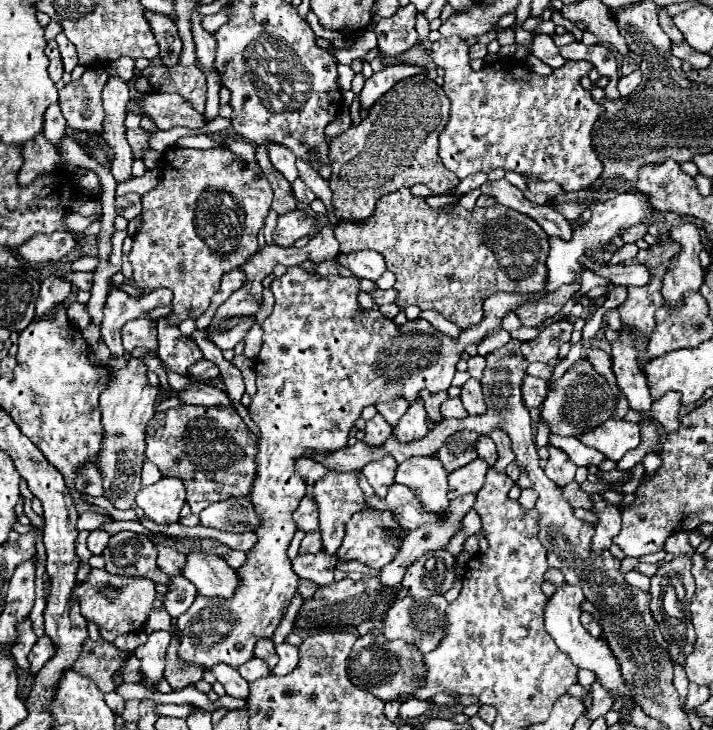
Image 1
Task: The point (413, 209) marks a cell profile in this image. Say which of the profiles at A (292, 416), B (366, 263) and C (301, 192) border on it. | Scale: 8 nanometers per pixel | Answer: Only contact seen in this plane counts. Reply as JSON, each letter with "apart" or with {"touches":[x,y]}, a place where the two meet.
{"A":{"touches":[492,295]},"B":{"touches":[367,249]},"C":"apart"}

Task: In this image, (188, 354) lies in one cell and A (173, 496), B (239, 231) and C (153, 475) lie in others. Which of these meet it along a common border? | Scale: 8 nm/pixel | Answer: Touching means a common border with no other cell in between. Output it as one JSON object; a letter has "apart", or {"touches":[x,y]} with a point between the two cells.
{"A":"apart","B":{"touches":[171,322]},"C":"apart"}

